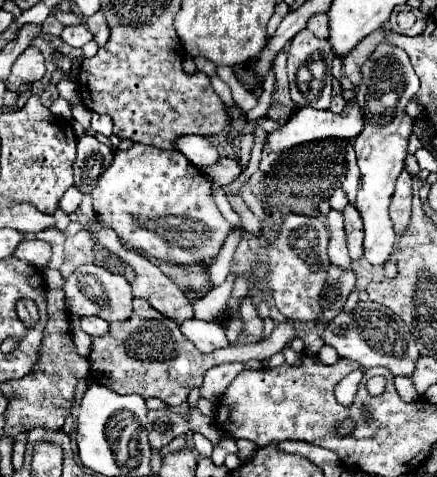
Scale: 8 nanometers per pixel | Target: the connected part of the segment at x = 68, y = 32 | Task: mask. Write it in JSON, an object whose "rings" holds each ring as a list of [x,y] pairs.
{"rings":[[[72,24],[72,26],[66,26],[66,28],[64,28],[64,32],[60,34],[60,38],[62,38],[66,44],[74,46],[74,48],[82,48],[82,46],[84,46],[86,42],[90,42],[94,36],[92,36],[92,32],[88,30],[86,24]]]}

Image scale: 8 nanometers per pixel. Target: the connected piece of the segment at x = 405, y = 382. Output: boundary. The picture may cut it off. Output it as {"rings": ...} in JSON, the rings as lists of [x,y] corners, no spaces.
{"rings":[[[394,376],[394,386],[396,386],[396,392],[400,394],[402,400],[406,400],[406,402],[418,400],[418,392],[414,392],[414,386],[410,384],[410,378]]]}

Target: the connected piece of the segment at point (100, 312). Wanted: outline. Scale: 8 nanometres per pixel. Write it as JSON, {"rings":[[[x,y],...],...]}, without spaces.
{"rings":[[[88,264],[80,266],[74,274],[64,278],[62,286],[66,294],[66,306],[72,314],[78,316],[100,316],[106,322],[116,322],[116,320],[128,320],[132,312],[132,296],[130,296],[130,284],[124,276],[112,274],[106,268]]]}

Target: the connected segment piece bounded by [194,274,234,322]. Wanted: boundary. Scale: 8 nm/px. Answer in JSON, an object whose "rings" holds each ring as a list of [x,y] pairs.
{"rings":[[[230,274],[222,286],[216,286],[204,298],[196,300],[194,302],[196,318],[200,318],[204,322],[222,322],[228,312],[228,298],[230,298],[232,286],[234,286],[234,278]]]}

